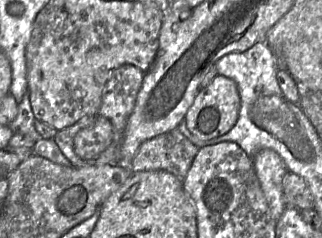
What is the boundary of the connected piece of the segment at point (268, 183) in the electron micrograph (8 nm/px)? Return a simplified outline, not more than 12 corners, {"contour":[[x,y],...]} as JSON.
{"contour":[[269,148],[252,161],[271,216],[286,208],[283,180],[288,170]]}

